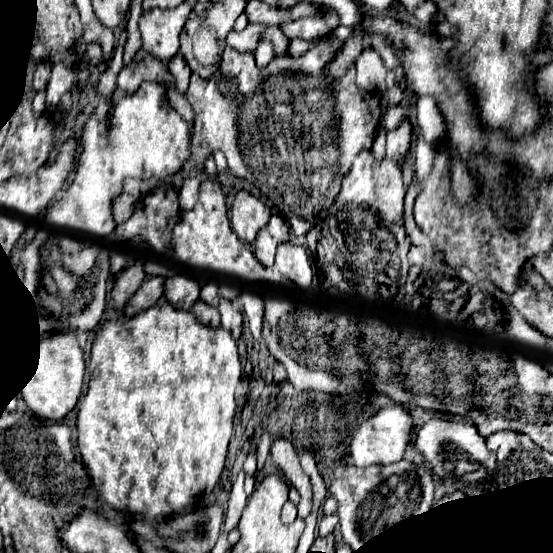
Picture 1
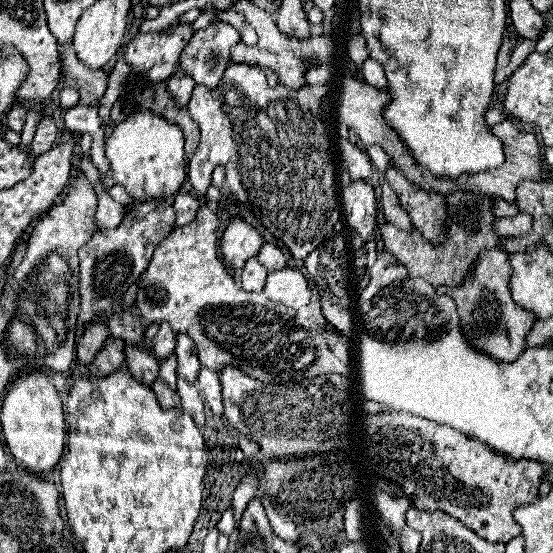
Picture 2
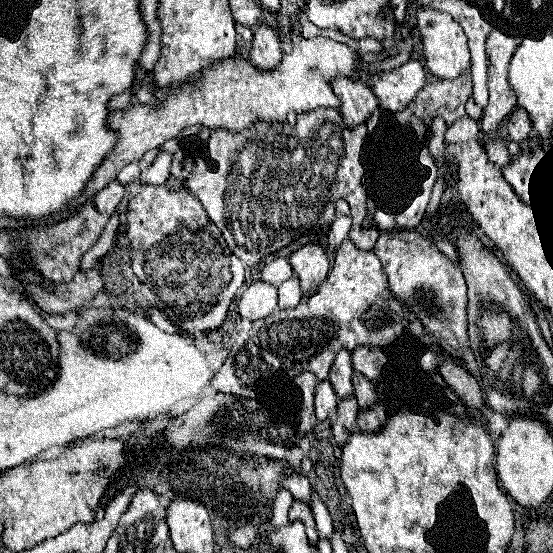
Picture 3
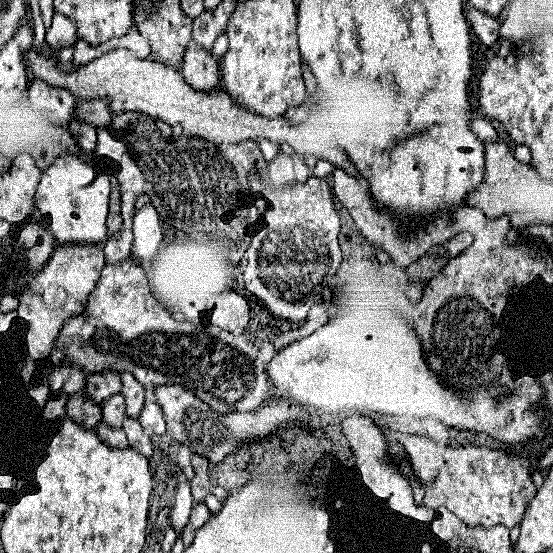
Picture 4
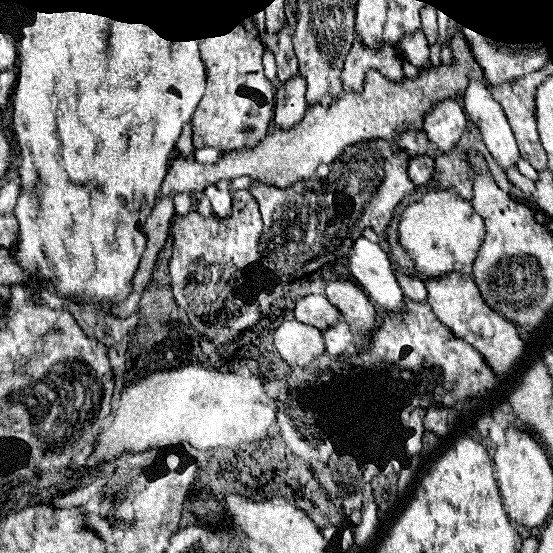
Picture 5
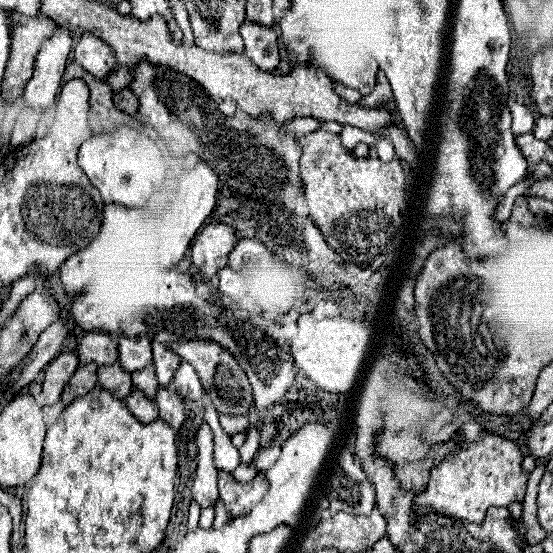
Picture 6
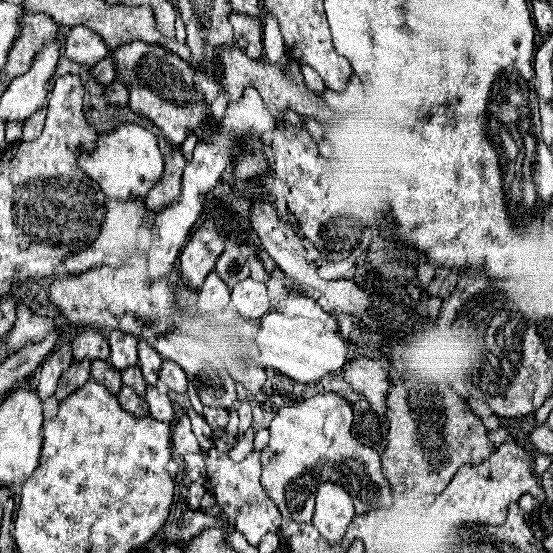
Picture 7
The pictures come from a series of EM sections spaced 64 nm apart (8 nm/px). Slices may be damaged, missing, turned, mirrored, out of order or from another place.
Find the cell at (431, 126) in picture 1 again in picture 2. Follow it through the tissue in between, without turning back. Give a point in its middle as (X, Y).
(381, 159)

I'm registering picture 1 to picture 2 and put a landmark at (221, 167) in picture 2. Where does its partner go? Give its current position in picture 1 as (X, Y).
(219, 145)

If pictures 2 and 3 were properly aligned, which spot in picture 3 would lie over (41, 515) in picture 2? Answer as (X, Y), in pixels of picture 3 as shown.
(532, 547)

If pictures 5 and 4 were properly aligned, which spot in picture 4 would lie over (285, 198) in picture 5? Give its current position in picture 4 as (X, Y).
(217, 159)

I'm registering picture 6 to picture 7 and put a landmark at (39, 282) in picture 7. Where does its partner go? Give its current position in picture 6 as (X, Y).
(41, 288)

